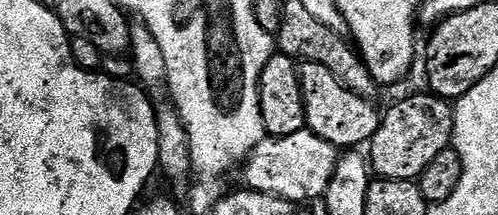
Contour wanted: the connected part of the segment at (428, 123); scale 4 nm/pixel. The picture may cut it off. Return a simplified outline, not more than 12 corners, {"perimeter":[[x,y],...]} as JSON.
{"perimeter":[[404,97],[370,142],[377,178],[416,181],[452,144],[454,109]]}

